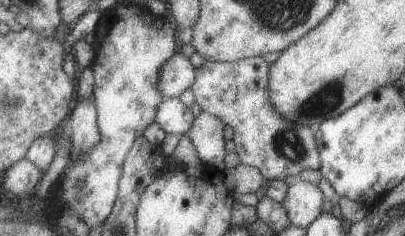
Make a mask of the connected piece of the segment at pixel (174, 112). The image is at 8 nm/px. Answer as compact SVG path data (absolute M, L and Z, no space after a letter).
M172 97L158 107L156 122L166 133L179 138L190 132L194 119L194 112L190 107L179 97Z

